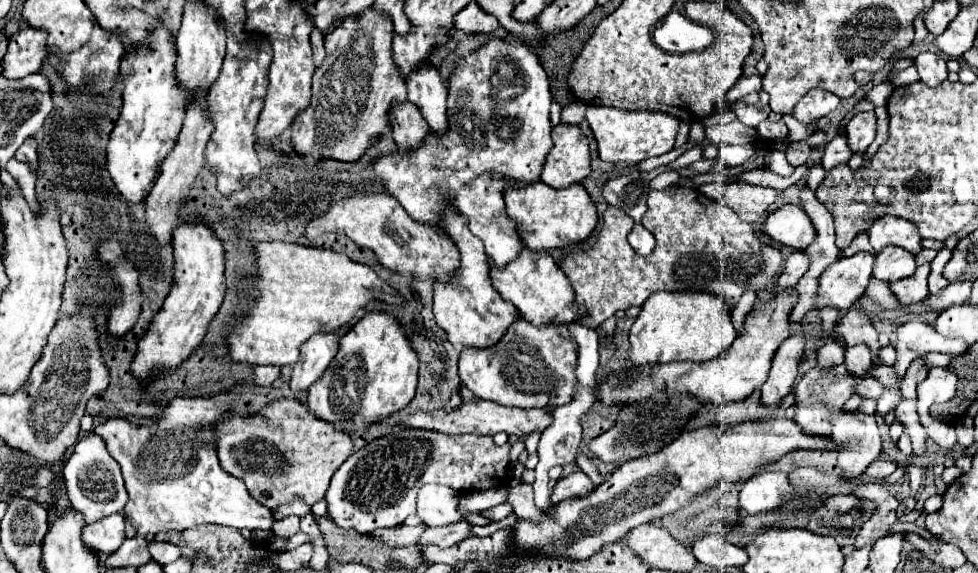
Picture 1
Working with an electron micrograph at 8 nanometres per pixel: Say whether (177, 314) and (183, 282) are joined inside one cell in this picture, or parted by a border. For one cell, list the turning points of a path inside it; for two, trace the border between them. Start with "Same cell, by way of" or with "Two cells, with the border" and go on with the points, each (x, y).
Same cell, by way of (178, 298)

